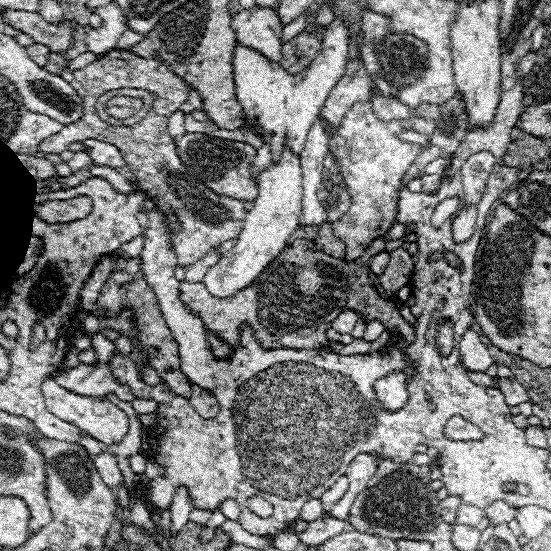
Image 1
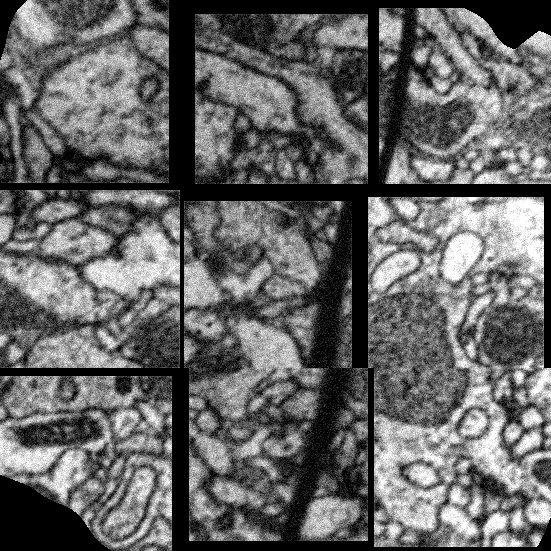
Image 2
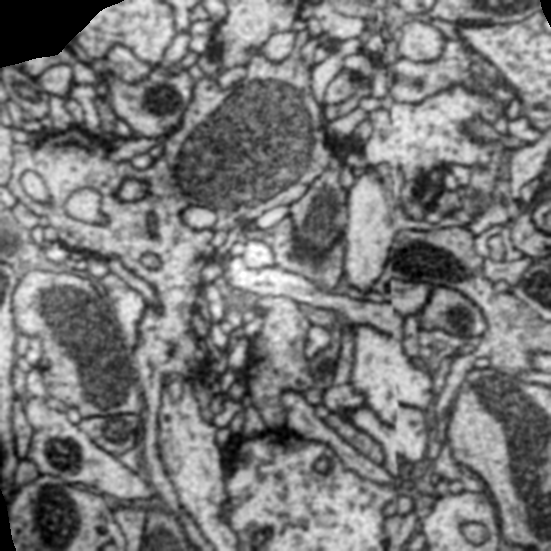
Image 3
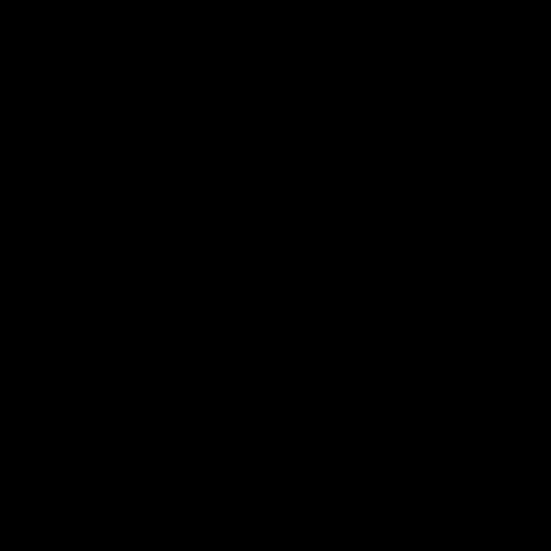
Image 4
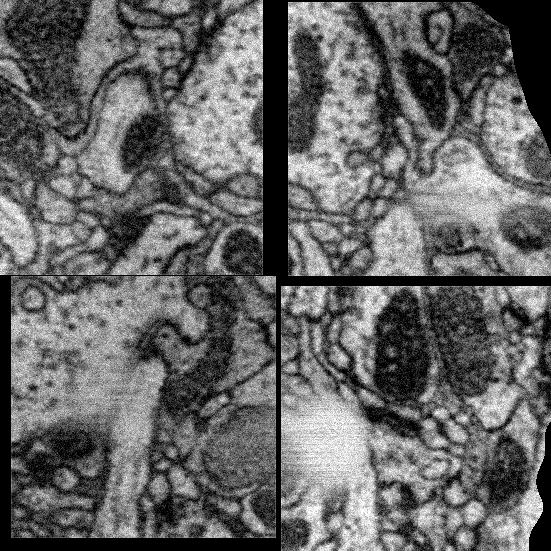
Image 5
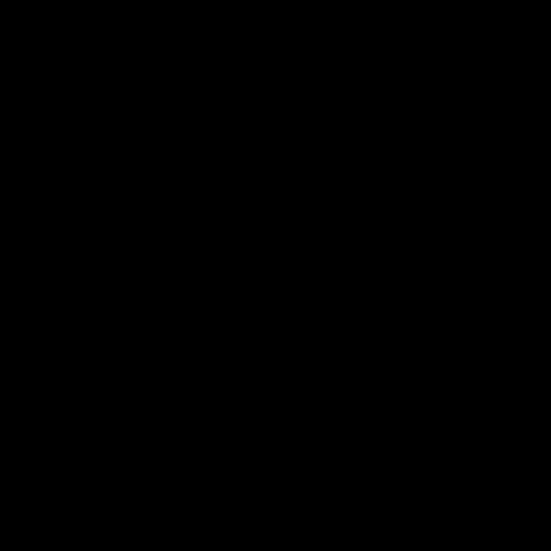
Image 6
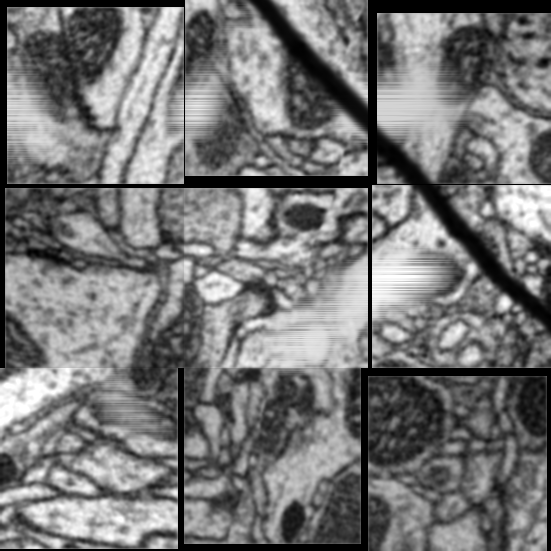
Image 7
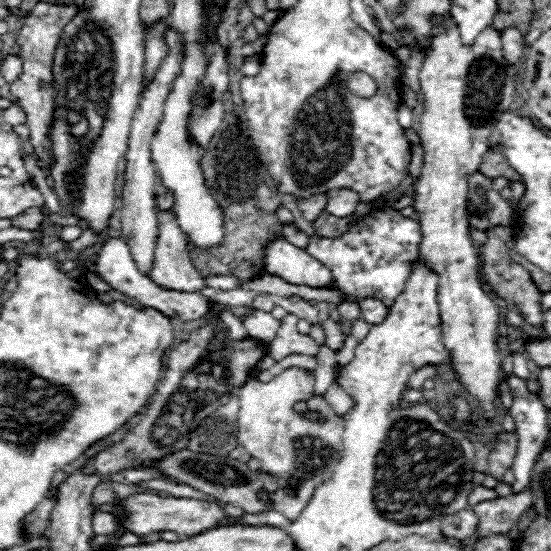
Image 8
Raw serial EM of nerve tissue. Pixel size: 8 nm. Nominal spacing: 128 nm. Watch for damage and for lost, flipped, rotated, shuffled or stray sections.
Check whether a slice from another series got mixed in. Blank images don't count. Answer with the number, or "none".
none

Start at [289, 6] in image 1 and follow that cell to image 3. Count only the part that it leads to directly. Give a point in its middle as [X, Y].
[396, 533]

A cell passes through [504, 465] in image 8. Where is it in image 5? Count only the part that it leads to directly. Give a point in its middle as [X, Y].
[430, 519]

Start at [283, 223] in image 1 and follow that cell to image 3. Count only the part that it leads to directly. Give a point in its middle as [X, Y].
[370, 229]

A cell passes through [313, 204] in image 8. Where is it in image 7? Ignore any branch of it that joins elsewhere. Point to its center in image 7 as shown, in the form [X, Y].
[304, 148]

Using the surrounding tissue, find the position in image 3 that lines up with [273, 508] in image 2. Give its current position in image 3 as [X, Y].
[491, 114]

